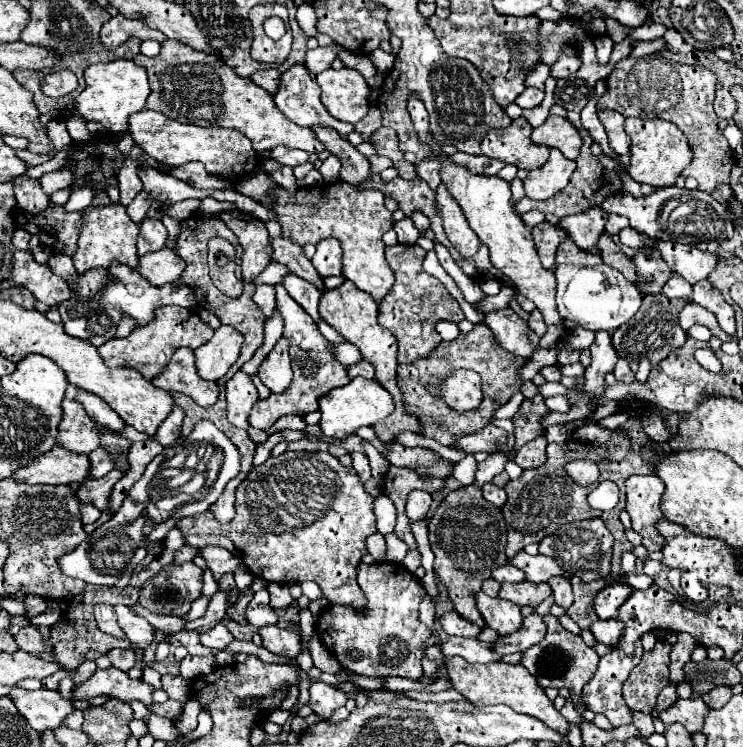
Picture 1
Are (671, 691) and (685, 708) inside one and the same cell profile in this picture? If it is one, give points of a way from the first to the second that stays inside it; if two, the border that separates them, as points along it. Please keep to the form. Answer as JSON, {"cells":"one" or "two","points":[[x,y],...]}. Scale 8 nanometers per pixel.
{"cells":"two","points":[[659,718],[659,713],[666,711],[676,700],[680,699]]}

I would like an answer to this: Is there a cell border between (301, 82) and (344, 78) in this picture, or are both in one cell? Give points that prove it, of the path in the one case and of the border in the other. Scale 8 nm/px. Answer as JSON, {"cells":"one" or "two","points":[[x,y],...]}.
{"cells":"two","points":[[312,74],[312,78],[319,84],[322,91],[321,103],[323,103],[325,109],[335,119],[354,124]]}

